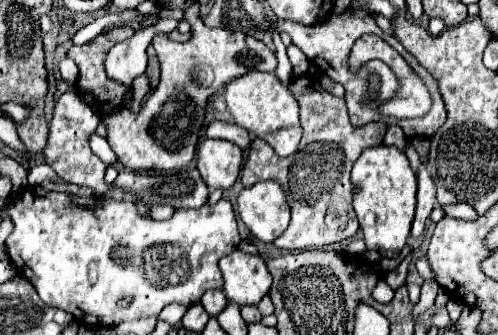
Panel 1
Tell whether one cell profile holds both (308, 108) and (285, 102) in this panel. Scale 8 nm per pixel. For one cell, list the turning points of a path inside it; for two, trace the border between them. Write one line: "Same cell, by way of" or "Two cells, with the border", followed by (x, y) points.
Two cells, with the border (298, 147), (302, 138), (303, 127), (300, 123), (298, 100), (295, 98), (293, 92), (289, 90), (288, 85)

